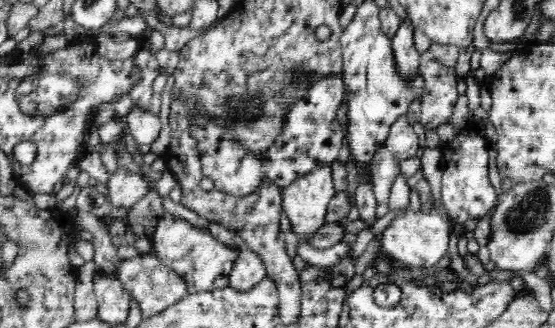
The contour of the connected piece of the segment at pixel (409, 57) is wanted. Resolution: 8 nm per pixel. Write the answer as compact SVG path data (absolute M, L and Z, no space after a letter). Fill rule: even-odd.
M407 18L401 21L400 28L394 38L391 39L392 51L395 61L398 62L398 70L404 76L413 76L418 72L423 56L414 48L414 26Z

